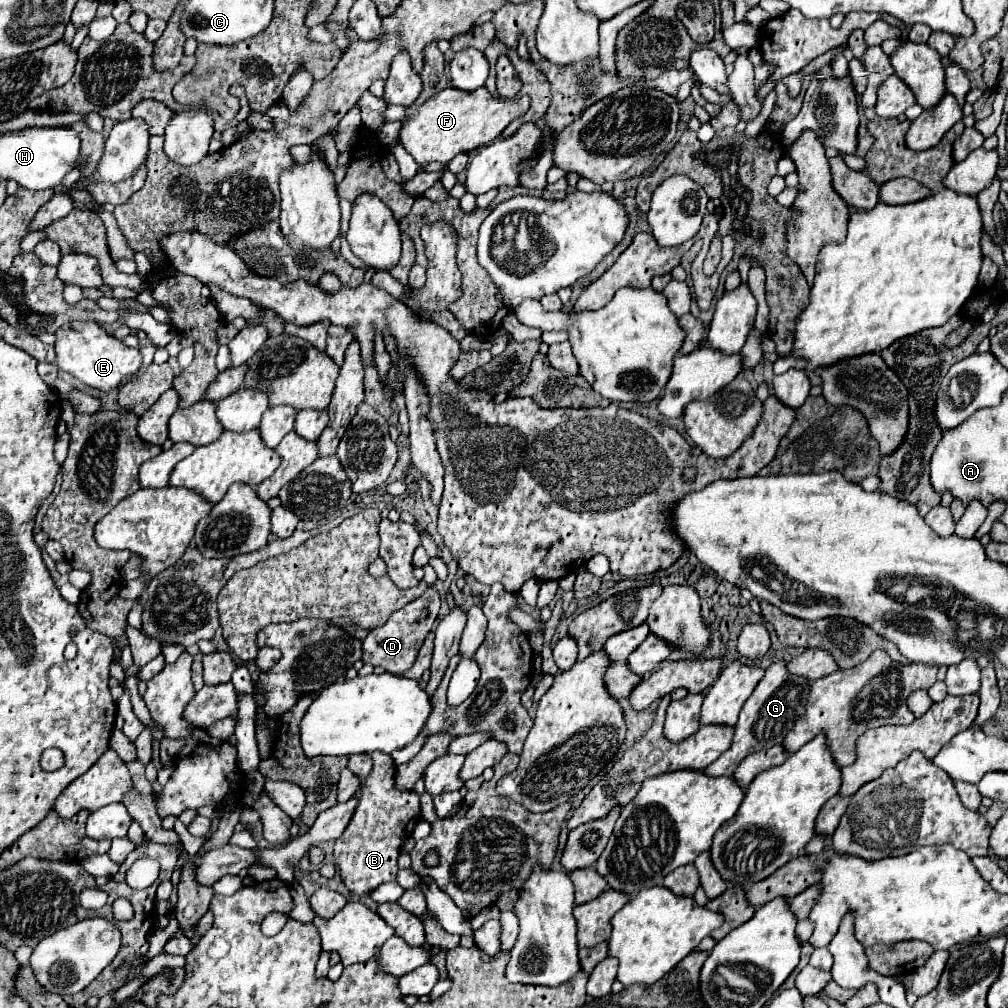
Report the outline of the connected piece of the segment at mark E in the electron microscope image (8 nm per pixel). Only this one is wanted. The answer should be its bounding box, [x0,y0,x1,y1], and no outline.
[56,322,142,392]

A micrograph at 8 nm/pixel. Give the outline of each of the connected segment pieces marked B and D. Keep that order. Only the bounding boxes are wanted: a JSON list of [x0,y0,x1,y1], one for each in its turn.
[[334,752,420,896],[362,588,440,674]]

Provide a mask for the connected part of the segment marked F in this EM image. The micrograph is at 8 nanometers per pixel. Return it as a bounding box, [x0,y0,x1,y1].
[398,86,530,168]

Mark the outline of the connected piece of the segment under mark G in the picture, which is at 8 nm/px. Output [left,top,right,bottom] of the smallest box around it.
[704,662,810,778]

